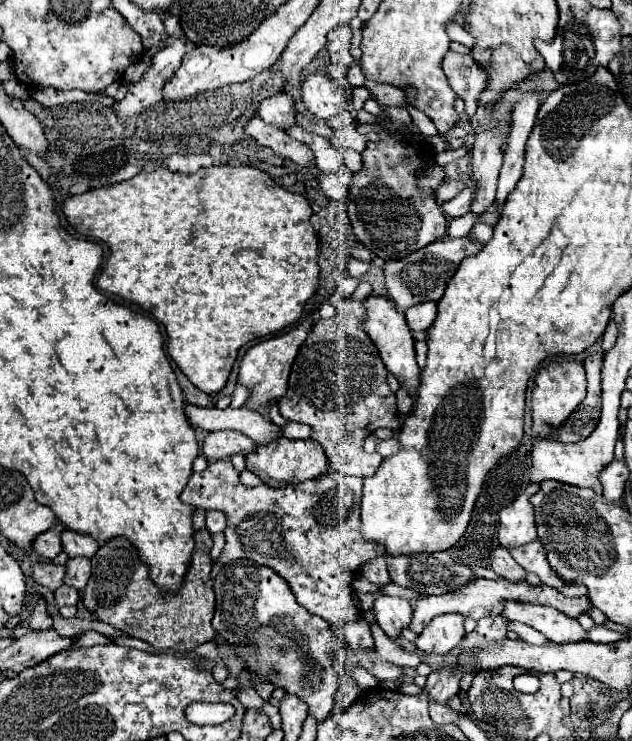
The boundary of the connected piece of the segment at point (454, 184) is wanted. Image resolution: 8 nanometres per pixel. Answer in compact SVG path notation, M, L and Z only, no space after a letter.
M462 179L443 181L436 190L436 197L440 202L446 202L454 198L463 188Z

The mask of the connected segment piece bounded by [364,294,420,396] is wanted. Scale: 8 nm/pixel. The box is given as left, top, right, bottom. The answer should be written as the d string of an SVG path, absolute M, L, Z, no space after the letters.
M370 294L366 300L364 300L364 308L366 308L366 318L364 318L364 330L366 334L372 338L374 346L378 348L378 354L384 362L384 366L388 368L388 372L392 372L398 382L410 390L410 394L414 396L416 388L418 388L418 376L420 376L420 370L418 370L418 364L416 364L416 354L414 354L414 338L412 338L412 332L406 324L406 318L402 312L396 310L396 306L392 304L390 298L386 296L374 296Z

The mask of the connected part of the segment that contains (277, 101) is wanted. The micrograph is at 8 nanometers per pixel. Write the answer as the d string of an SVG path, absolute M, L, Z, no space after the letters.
M280 92L272 98L266 98L258 106L258 116L266 124L272 124L272 126L284 130L286 126L296 124L296 120L294 120L294 98L286 96L284 92Z

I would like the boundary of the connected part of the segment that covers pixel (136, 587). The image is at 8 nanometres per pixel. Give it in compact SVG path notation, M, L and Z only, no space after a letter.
M202 530L202 532L196 532L194 540L196 540L196 546L194 546L190 570L188 570L188 574L184 578L184 586L180 588L180 592L176 592L174 596L168 596L168 598L160 596L158 586L148 578L148 566L138 562L136 550L128 540L124 540L124 538L108 540L106 544L100 546L96 556L92 558L92 576L90 576L90 582L88 582L86 590L84 590L84 598L82 598L84 606L100 622L106 622L106 624L122 630L126 636L144 640L150 646L154 646L156 650L190 652L198 644L214 640L216 632L214 632L214 628L210 624L212 616L214 616L214 590L212 590L212 578L210 578L210 570L212 570L212 558L210 558L212 538L210 538L208 530Z

